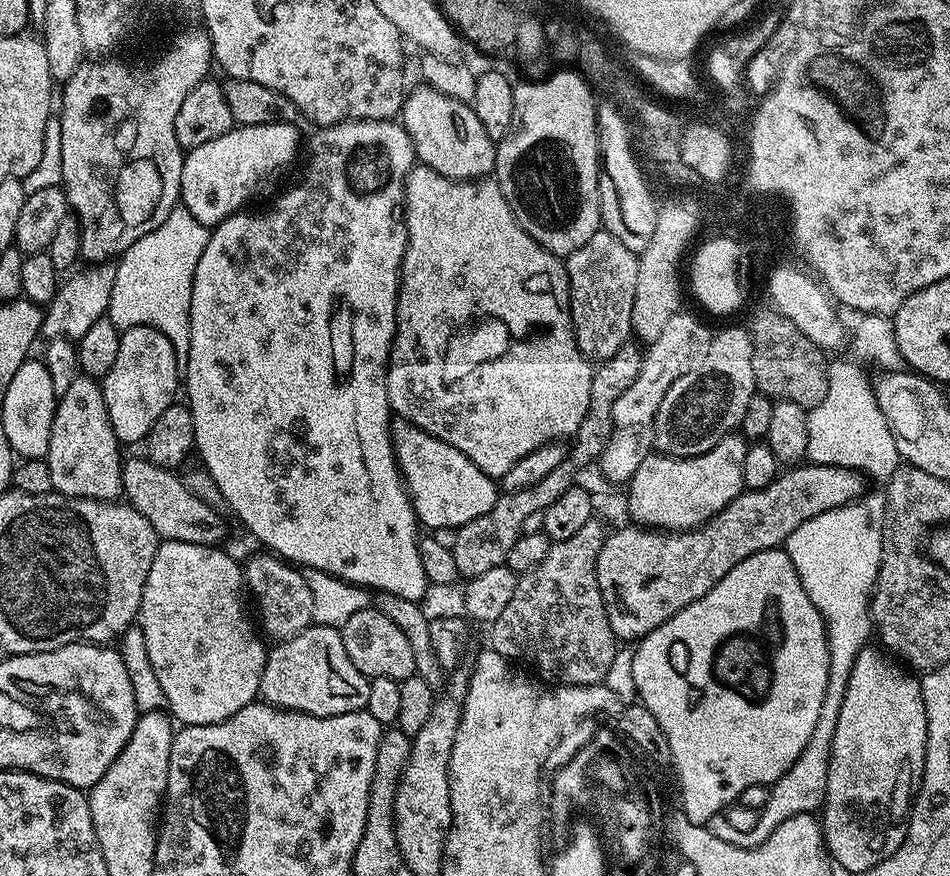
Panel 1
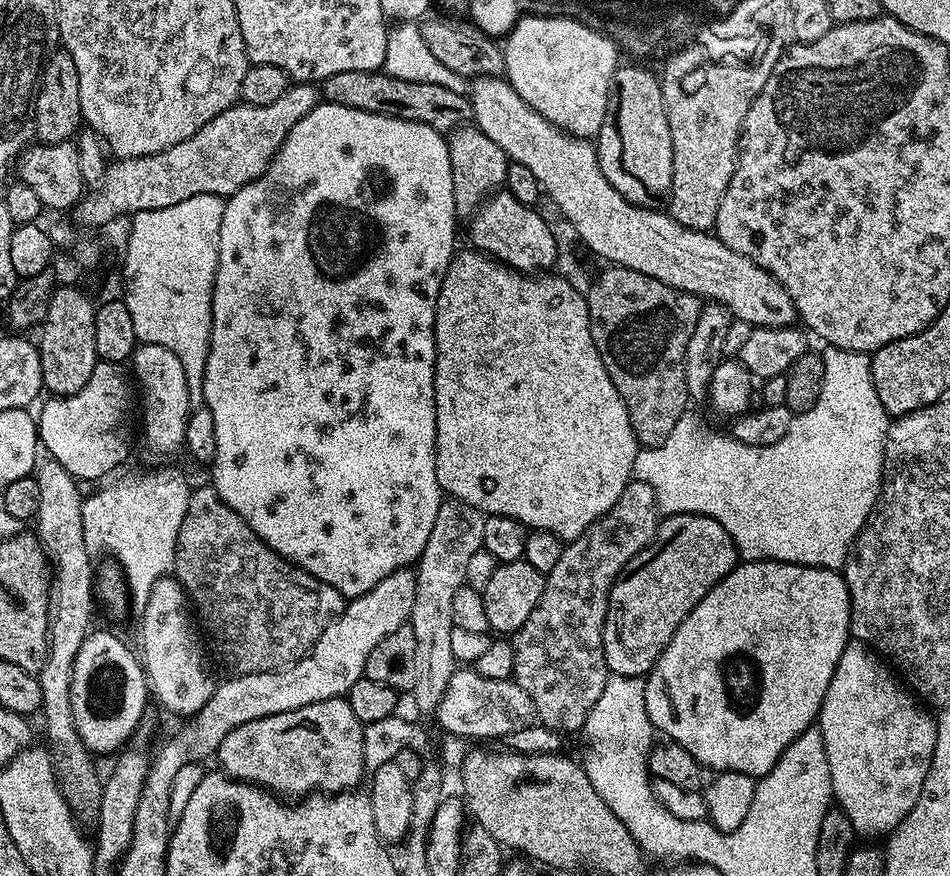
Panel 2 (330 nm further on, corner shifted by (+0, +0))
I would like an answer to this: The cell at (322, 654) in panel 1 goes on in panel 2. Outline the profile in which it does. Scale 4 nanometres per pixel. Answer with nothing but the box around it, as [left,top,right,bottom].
[215,696,366,798]

